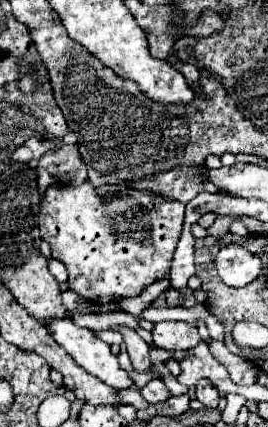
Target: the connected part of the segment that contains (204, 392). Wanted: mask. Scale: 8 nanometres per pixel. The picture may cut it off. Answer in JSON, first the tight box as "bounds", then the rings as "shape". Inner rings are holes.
{"bounds":[196,379,220,409],"shape":[[[200,379],[200,381],[198,381],[198,387],[196,387],[196,399],[198,399],[202,405],[214,407],[214,409],[216,409],[218,403],[220,403],[218,391],[216,391],[216,387],[210,385],[208,379]]]}

